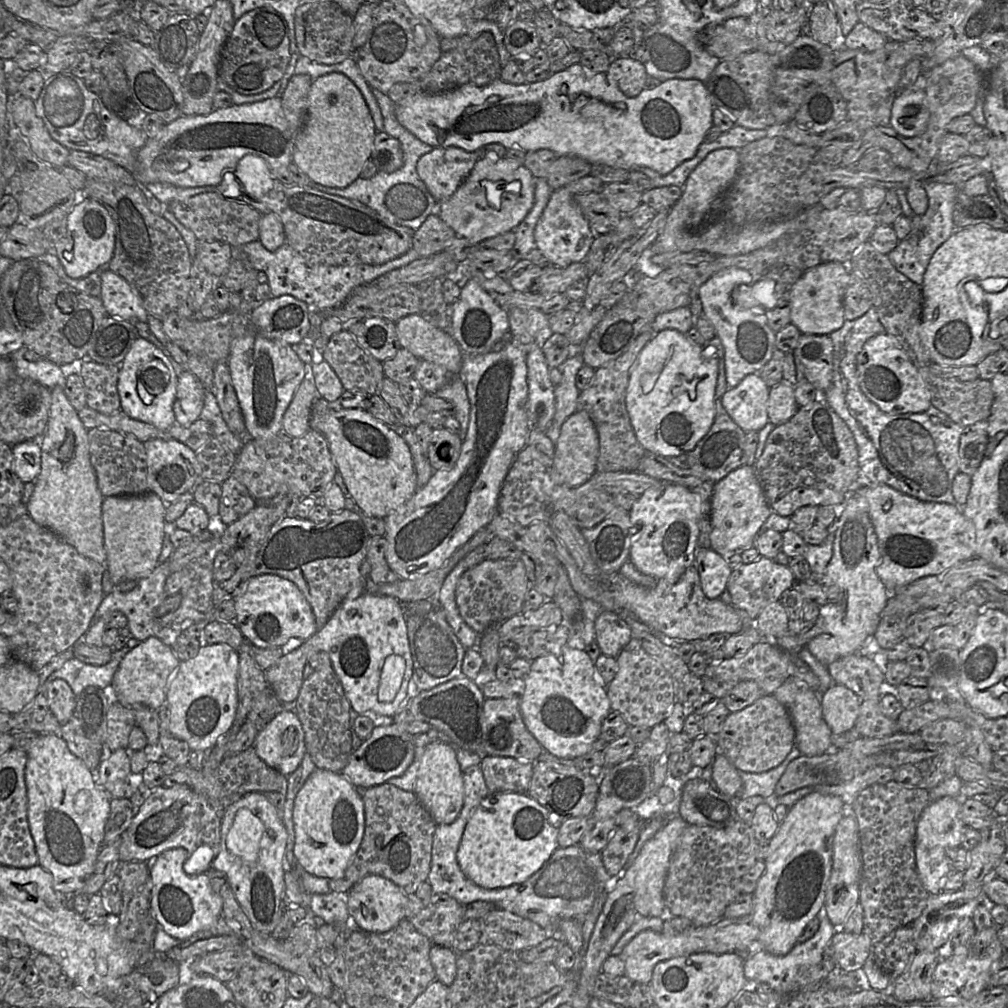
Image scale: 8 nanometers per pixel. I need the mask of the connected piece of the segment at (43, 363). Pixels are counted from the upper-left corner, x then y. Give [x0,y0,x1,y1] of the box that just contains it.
[10,347,67,389]

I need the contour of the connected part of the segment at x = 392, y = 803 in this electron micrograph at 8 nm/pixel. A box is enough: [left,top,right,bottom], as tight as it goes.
[329,783,437,896]

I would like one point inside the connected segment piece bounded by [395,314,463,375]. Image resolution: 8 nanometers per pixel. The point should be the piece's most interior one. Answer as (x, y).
(425, 341)

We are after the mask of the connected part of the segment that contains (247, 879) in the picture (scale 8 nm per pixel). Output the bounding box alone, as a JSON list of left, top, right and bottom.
[212,792,287,936]

